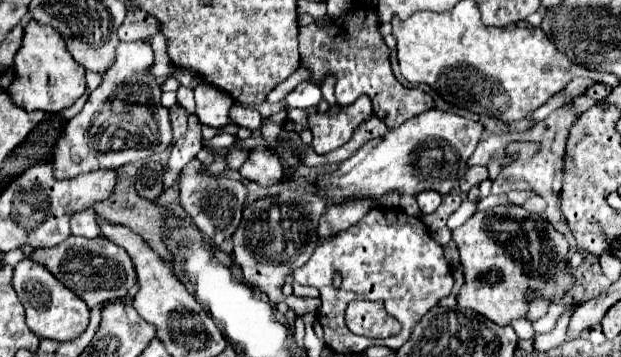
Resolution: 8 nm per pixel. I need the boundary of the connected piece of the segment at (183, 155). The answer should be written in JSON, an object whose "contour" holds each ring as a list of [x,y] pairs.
{"contour":[[[190,114],[187,134],[181,140],[177,140],[177,144],[173,146],[171,160],[165,168],[165,188],[169,188],[173,184],[173,180],[178,179],[183,166],[189,164],[201,148],[203,148],[203,140],[201,140],[201,132],[199,132],[199,120],[196,115]]]}

